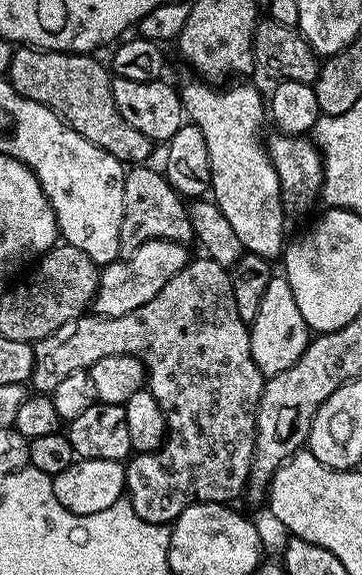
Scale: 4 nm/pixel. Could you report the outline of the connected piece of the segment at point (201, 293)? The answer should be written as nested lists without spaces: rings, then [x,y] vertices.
[[[198,256],[195,262],[194,259],[187,261],[183,270],[176,272],[176,276],[172,276],[172,280],[168,280],[168,284],[164,284],[164,288],[160,288],[160,292],[156,292],[156,296],[152,296],[152,300],[148,300],[148,304],[115,318],[106,318],[103,314],[87,312],[81,318],[68,320],[68,324],[60,324],[60,328],[56,328],[56,332],[44,336],[44,340],[33,343],[33,348],[34,367],[29,385],[34,386],[33,389],[39,394],[53,395],[56,384],[62,383],[64,376],[72,376],[72,372],[80,372],[81,370],[89,371],[90,366],[96,364],[96,360],[104,360],[104,356],[136,356],[146,365],[148,389],[152,396],[156,396],[156,404],[160,404],[166,417],[166,441],[163,442],[159,450],[153,450],[150,454],[134,454],[125,463],[126,489],[124,494],[132,504],[136,516],[140,516],[140,520],[170,524],[180,516],[180,512],[184,512],[184,508],[197,502],[225,502],[230,504],[235,501],[233,498],[238,498],[241,494],[243,497],[250,480],[250,462],[254,459],[256,416],[258,415],[258,405],[264,385],[264,375],[260,372],[260,368],[256,368],[256,364],[252,360],[250,331],[247,322],[240,320],[240,312],[236,312],[236,300],[232,300],[232,284],[230,283],[230,271],[227,267],[216,264],[208,257]]]

